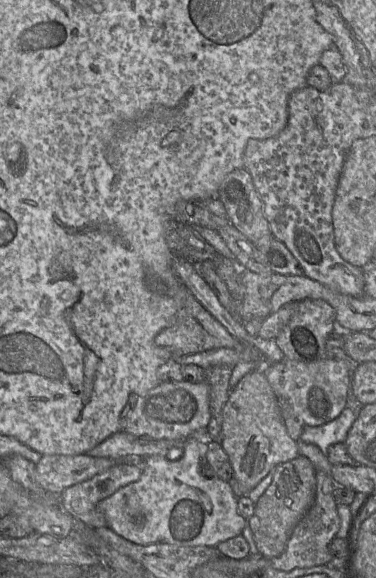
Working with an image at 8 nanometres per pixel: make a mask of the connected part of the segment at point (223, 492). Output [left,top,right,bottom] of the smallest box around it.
[97,437,247,547]

